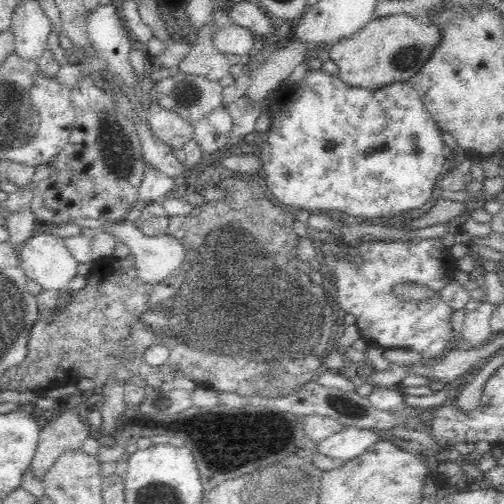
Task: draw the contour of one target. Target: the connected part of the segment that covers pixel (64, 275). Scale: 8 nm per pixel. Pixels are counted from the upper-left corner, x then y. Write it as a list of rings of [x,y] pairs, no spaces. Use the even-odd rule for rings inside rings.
[[[38,230],[20,250],[20,268],[24,276],[38,282],[42,290],[62,292],[78,276],[78,266],[72,252],[46,230]]]

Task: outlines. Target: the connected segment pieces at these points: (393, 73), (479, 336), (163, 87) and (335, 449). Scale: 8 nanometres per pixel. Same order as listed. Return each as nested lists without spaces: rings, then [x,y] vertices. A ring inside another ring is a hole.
[[[394,14],[364,24],[354,36],[330,46],[328,56],[336,64],[338,80],[350,88],[380,90],[392,82],[404,82],[412,78],[432,46],[436,46],[438,30],[422,18],[410,14]]]
[[[486,298],[480,302],[480,306],[472,312],[466,314],[466,322],[464,322],[464,330],[462,330],[462,338],[472,344],[474,348],[482,348],[486,346],[486,342],[492,338],[492,330],[490,330],[490,318],[492,312],[496,310],[496,306],[492,306]]]
[[[176,74],[154,84],[154,100],[196,126],[208,112],[224,104],[224,88],[216,80]]]
[[[344,426],[320,442],[320,454],[330,458],[344,458],[350,462],[352,458],[368,450],[368,446],[372,446],[372,442],[376,442],[378,438],[380,436],[376,436],[376,430],[372,428]]]

